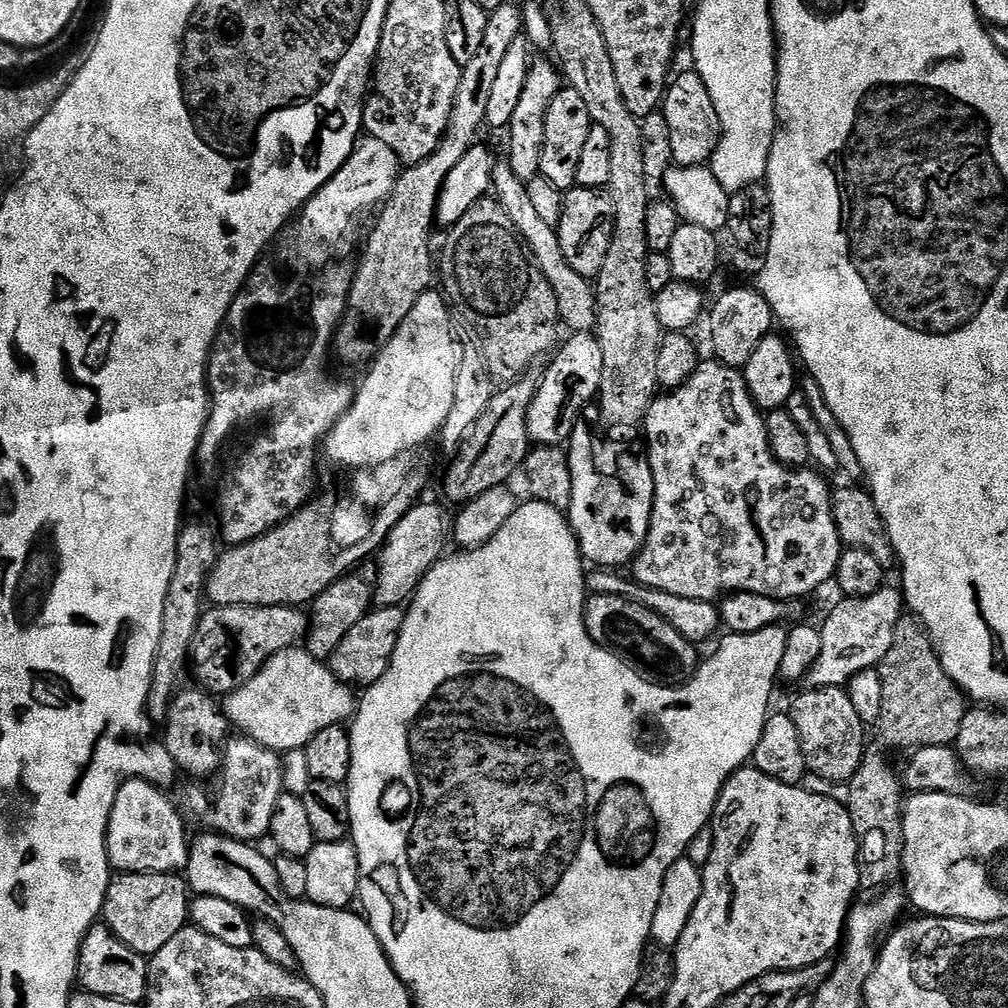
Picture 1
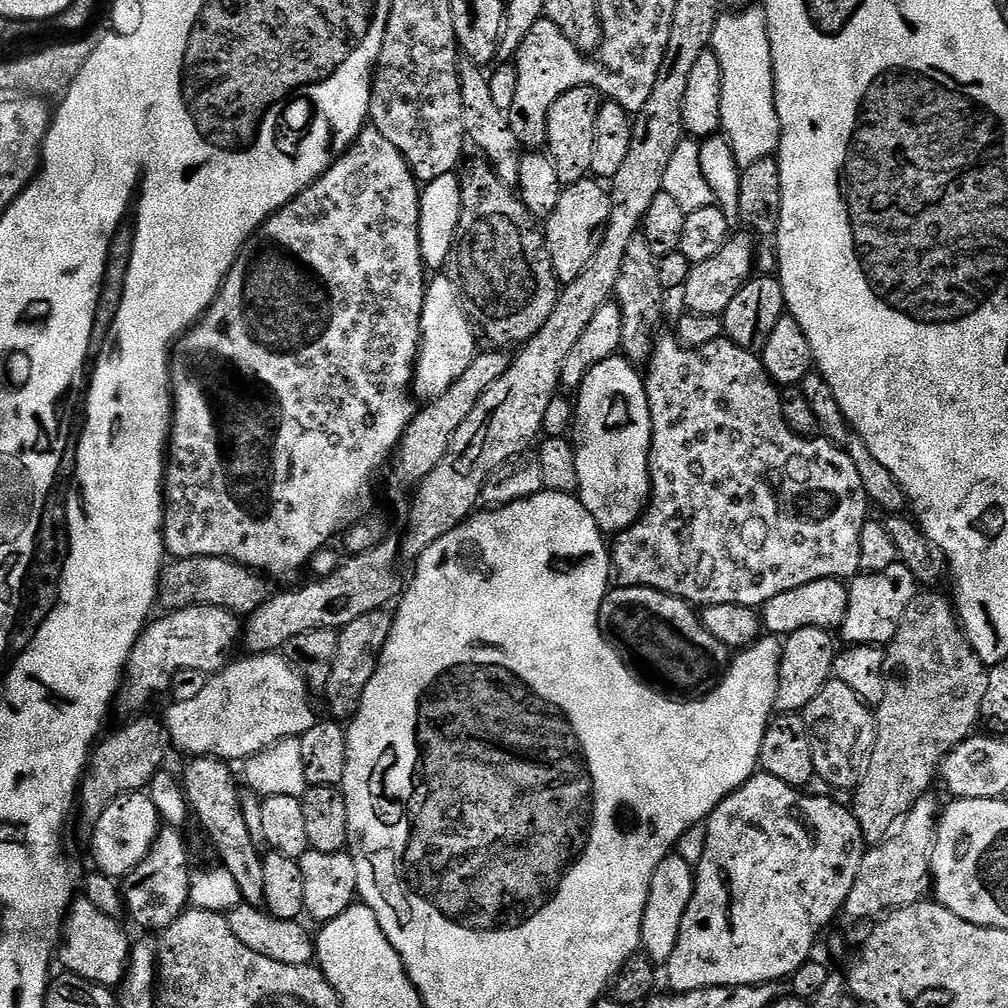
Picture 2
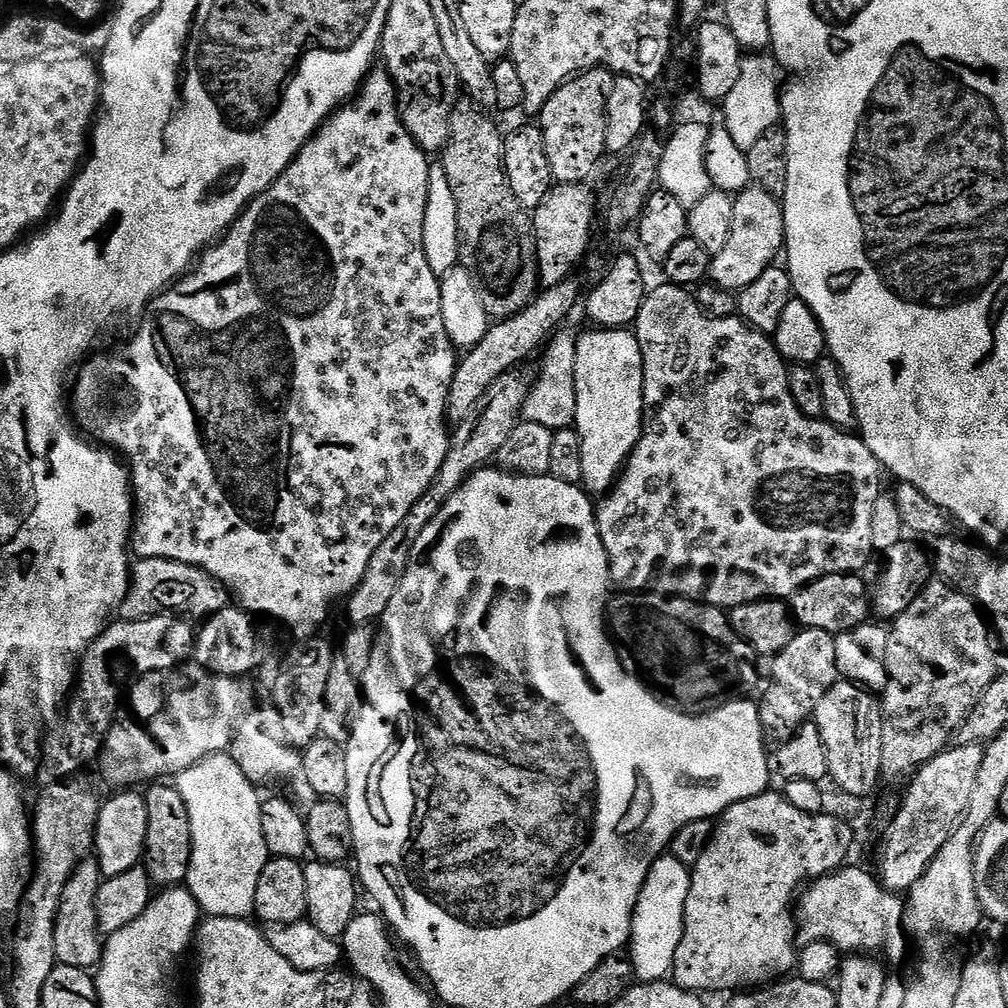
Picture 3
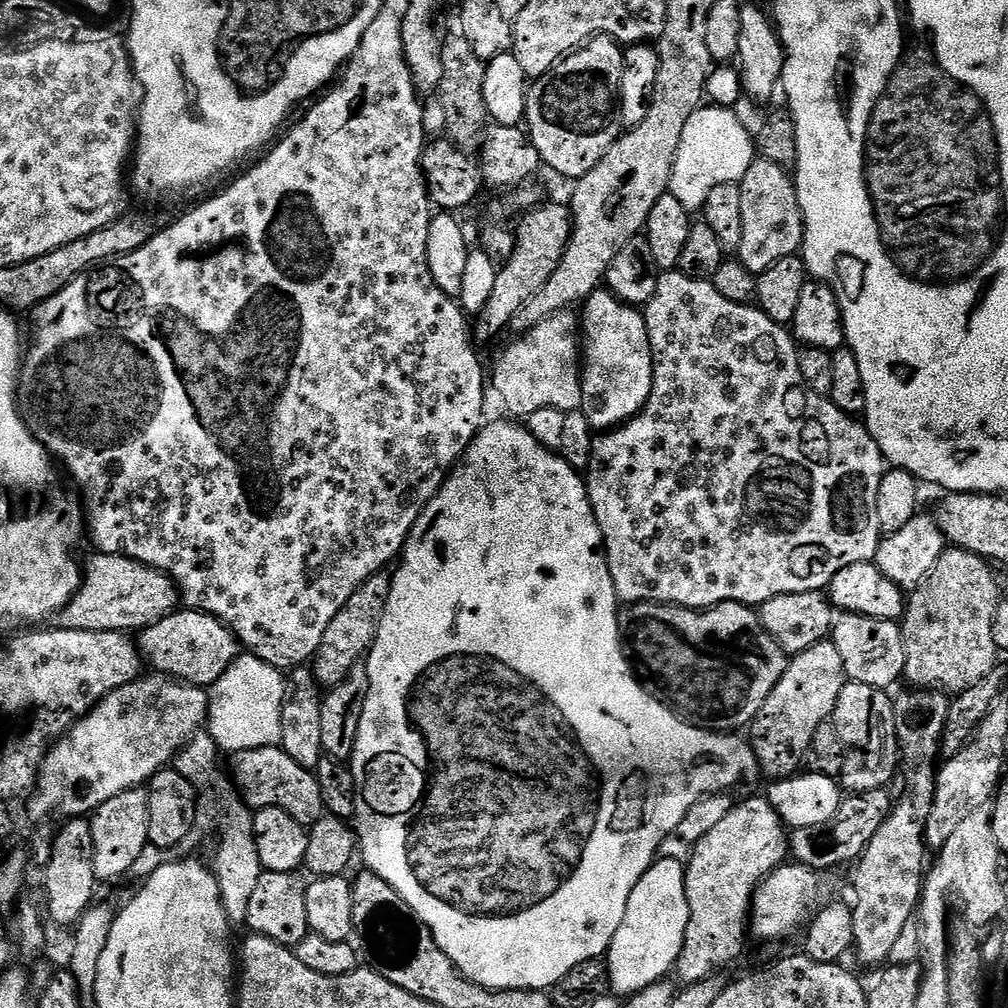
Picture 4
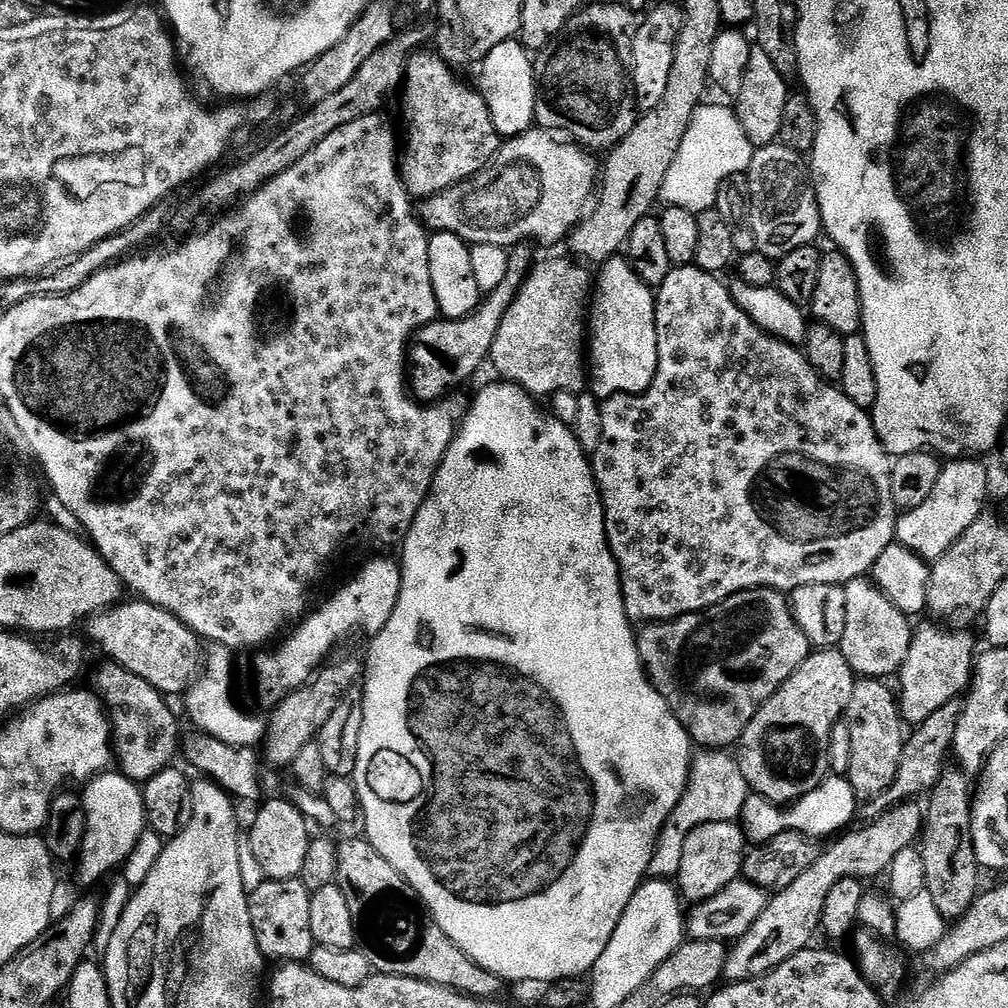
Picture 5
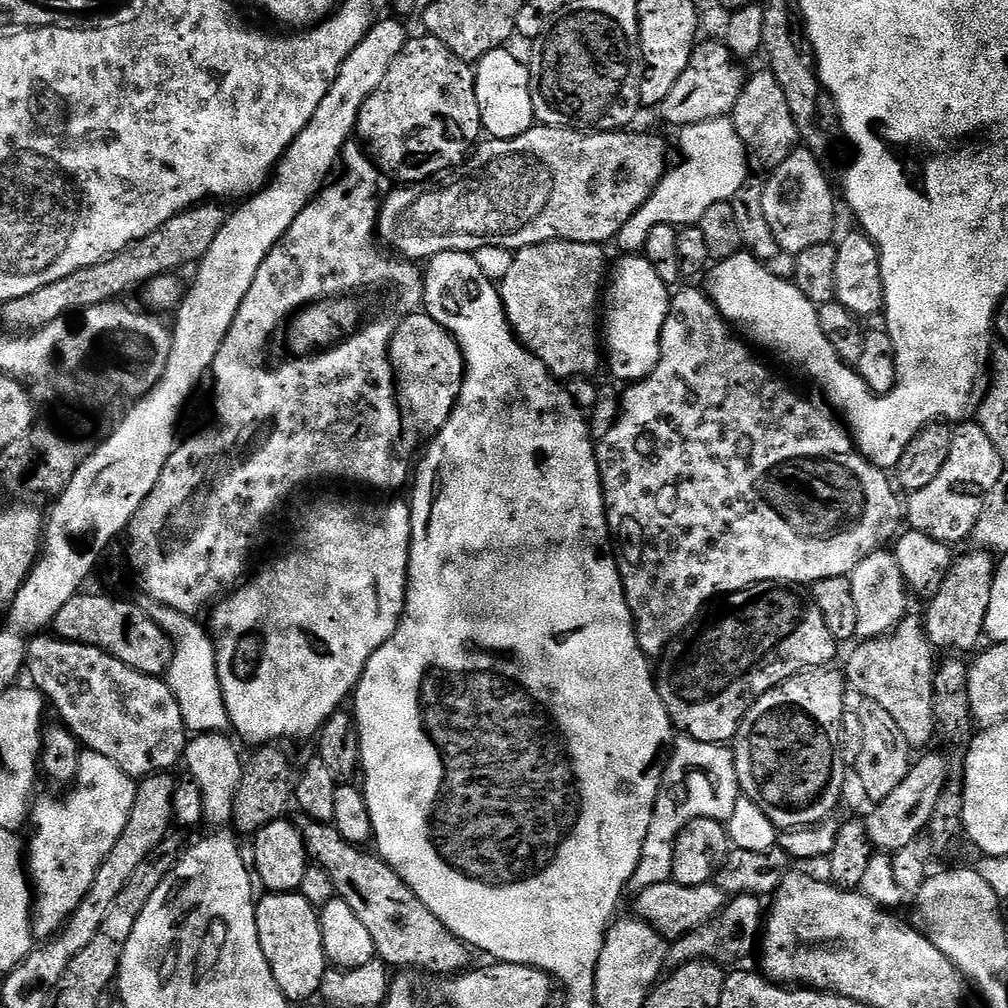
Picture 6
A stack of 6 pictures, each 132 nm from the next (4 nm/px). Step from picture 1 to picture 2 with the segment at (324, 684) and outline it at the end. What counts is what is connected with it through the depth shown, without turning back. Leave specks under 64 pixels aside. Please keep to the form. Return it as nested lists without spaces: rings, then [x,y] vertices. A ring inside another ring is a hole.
[[[267,652],[264,656],[245,657],[209,675],[208,684],[202,685],[189,700],[169,706],[166,736],[171,747],[173,744],[185,752],[185,757],[214,756],[225,762],[244,762],[279,740],[304,736],[316,724],[313,693],[287,655]]]

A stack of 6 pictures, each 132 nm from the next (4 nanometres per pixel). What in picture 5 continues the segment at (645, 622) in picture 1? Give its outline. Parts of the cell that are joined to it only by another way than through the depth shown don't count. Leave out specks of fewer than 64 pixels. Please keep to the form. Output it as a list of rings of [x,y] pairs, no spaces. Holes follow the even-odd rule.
[[[751,588],[718,602],[713,608],[705,608],[702,612],[691,612],[685,616],[679,616],[677,620],[645,624],[639,629],[636,645],[638,646],[640,663],[643,664],[644,670],[648,674],[648,681],[659,690],[661,698],[668,704],[672,713],[678,717],[682,727],[688,731],[693,741],[704,750],[724,750],[729,747],[727,744],[735,745],[746,730],[746,726],[754,718],[754,714],[758,714],[758,710],[795,674],[798,666],[802,666],[802,662],[806,662],[806,658],[810,654],[810,645],[806,634],[802,634],[802,626],[798,626],[798,622],[794,622],[789,597],[774,588]]]

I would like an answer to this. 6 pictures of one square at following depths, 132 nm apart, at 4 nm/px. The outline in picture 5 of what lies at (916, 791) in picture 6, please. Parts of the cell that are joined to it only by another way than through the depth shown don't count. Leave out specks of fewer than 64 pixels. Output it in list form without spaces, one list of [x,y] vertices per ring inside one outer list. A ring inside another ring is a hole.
[[[916,802],[897,804],[876,820],[865,823],[865,828],[860,828],[857,832],[848,830],[837,835],[829,843],[833,844],[817,855],[814,866],[805,870],[795,882],[790,882],[790,886],[779,889],[769,899],[758,922],[754,922],[754,926],[750,926],[750,930],[746,930],[746,934],[731,945],[723,979],[737,984],[750,978],[762,978],[762,974],[782,966],[786,958],[794,958],[794,954],[809,947],[815,941],[812,939],[821,931],[826,896],[838,882],[846,878],[868,882],[871,876],[883,877],[894,858],[919,841],[924,830],[926,812],[918,805]]]

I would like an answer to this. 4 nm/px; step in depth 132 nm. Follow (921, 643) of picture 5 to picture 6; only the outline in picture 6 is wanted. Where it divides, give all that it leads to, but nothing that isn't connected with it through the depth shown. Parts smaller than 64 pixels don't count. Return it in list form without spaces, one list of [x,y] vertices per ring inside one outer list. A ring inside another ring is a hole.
[[[975,551],[953,559],[952,569],[946,574],[942,586],[927,601],[928,613],[923,613],[922,627],[933,649],[957,648],[960,652],[968,652],[984,636],[986,606],[990,606],[997,561],[993,553]]]

